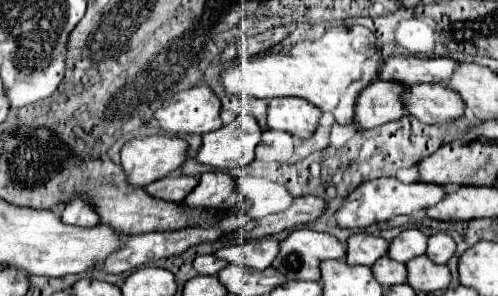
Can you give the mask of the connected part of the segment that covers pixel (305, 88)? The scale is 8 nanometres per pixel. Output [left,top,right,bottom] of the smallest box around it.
[221,25,381,127]

